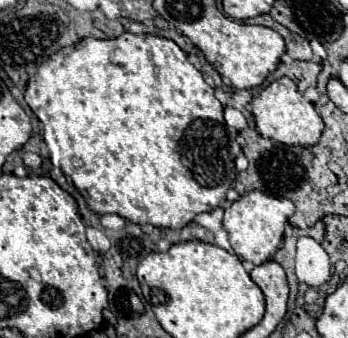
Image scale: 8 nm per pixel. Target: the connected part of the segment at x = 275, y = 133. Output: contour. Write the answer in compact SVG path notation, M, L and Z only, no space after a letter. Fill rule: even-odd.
M289 77L275 79L265 89L261 89L257 95L253 95L251 113L255 117L255 129L259 135L285 143L285 145L311 147L319 141L321 131L323 131L323 119L317 113L315 105L299 93L297 85Z

